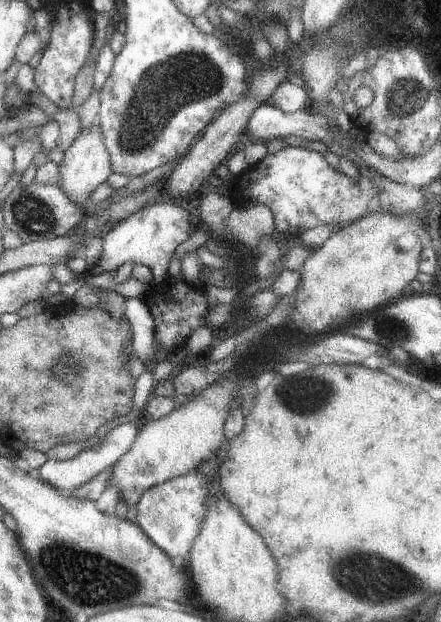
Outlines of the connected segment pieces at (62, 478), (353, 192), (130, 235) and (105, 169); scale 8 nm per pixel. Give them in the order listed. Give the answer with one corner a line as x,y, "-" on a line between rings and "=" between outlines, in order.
133,420
116,425
100,438
95,446
82,450
74,457
63,461
46,460
42,466
37,468
38,478
58,490
59,494
69,496
74,488
89,482
93,476
97,476
99,471
110,467
126,450
129,450
137,432
139,430
=
284,144
277,152
266,154
259,162
250,166
244,175
233,175
228,186
228,197
234,205
246,205
246,208
267,206
272,214
275,237
292,237
310,228
324,225
339,230
341,226
349,226
349,222
357,222
357,218
369,214
368,203
377,198
377,186
363,176
358,176
357,180
347,178
341,171
332,169
317,151
=
163,191
160,196
156,203
131,213
120,220
107,234
101,236
103,239
101,255
95,264
88,266
87,273
99,275
116,269
124,262
133,262
133,264
143,264
151,270
152,279
149,281
149,289
167,279
166,270
171,254
181,242
191,236
193,231
189,214
179,203
180,200
167,196
=
93,122
89,130
85,130
83,134
77,132
73,142
64,150
63,160
59,166
57,165
57,187
65,194
65,198
69,198
69,202
73,202
77,208
82,208
85,198
90,196
96,186
107,180
110,174
109,154
101,140
101,132

